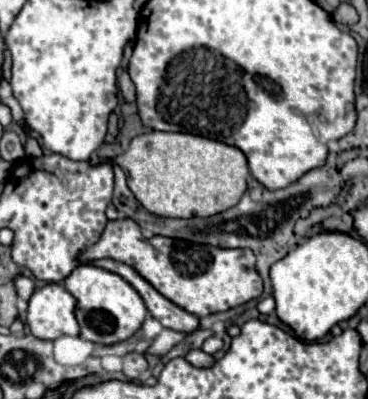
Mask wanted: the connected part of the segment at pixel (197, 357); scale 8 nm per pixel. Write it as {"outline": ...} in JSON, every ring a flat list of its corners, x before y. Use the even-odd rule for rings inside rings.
{"outline":[[191,349,191,351,185,355,185,359,187,359,193,367,211,367,211,365,213,365,213,357,207,355,207,353,201,351,201,349]]}

